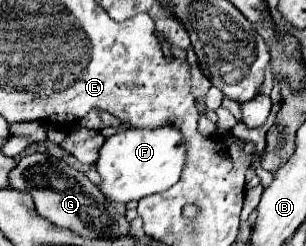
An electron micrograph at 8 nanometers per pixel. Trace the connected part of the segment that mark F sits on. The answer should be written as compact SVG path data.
M163 126L157 130L121 130L115 136L107 138L99 150L97 172L101 182L97 188L111 202L129 202L141 200L143 196L163 192L171 188L183 170L185 164L185 142L177 128Z

